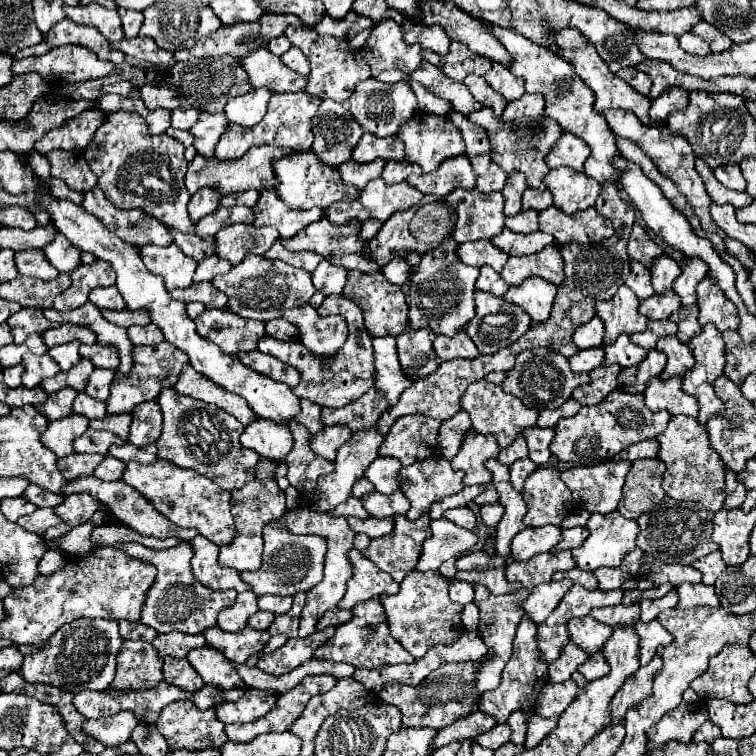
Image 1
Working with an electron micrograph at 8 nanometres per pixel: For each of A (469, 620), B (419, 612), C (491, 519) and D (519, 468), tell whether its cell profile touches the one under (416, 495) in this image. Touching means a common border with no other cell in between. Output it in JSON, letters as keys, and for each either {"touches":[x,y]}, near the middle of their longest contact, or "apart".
{"A":"apart","B":"apart","C":"apart","D":"apart"}

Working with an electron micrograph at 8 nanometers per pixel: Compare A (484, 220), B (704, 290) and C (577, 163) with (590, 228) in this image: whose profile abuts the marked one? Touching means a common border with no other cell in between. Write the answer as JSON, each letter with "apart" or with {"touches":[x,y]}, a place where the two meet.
{"A":"apart","B":"apart","C":"apart"}

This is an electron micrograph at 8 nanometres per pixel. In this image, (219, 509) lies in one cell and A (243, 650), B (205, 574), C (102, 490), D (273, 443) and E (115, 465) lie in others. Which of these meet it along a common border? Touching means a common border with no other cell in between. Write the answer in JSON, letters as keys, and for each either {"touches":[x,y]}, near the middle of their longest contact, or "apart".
{"A":"apart","B":{"touches":[209,540]},"C":{"touches":[157,509]},"D":"apart","E":{"touches":[123,471]}}

